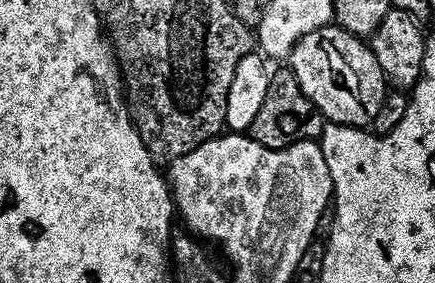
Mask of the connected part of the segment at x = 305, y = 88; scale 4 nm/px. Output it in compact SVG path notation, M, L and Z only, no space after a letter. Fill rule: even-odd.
M303 38L293 50L293 77L296 79L296 86L317 113L319 110L324 117L330 118L326 120L345 128L363 128L376 116L376 110L368 104L362 75L357 69L350 67L352 58L344 54L339 43L321 38Z

